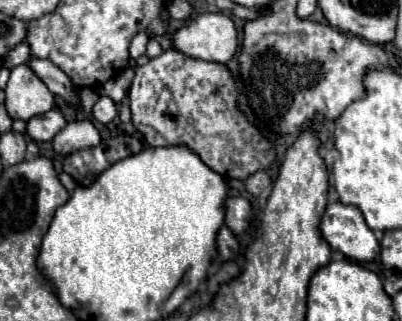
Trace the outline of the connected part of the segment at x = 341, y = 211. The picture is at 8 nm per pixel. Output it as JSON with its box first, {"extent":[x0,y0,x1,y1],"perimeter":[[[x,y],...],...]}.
{"extent":[320,202,380,262],"perimeter":[[[342,202],[328,204],[320,228],[324,240],[350,260],[370,262],[380,252],[378,238],[368,224],[364,224],[364,216],[356,206],[346,206]]]}

